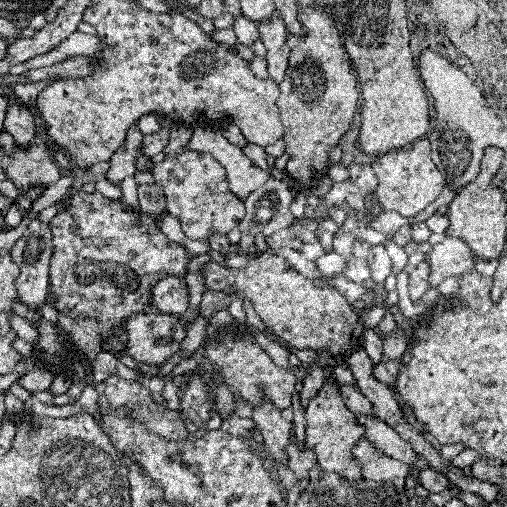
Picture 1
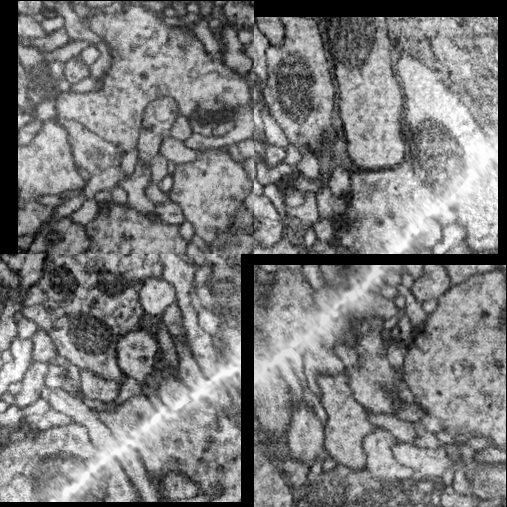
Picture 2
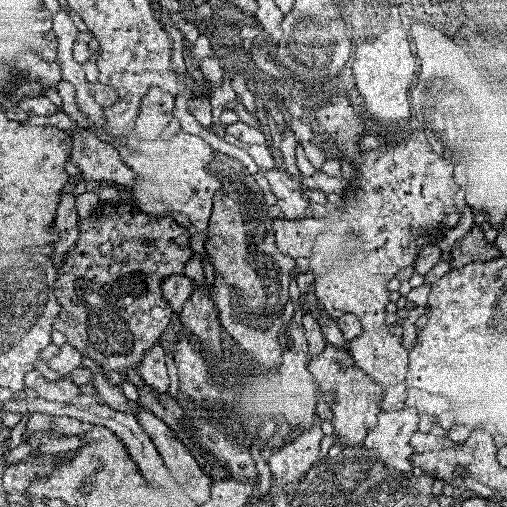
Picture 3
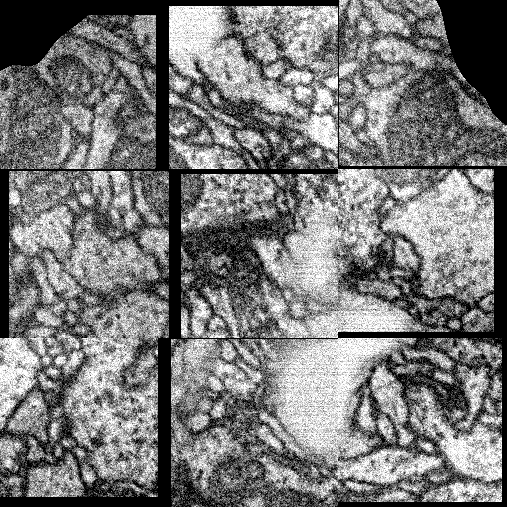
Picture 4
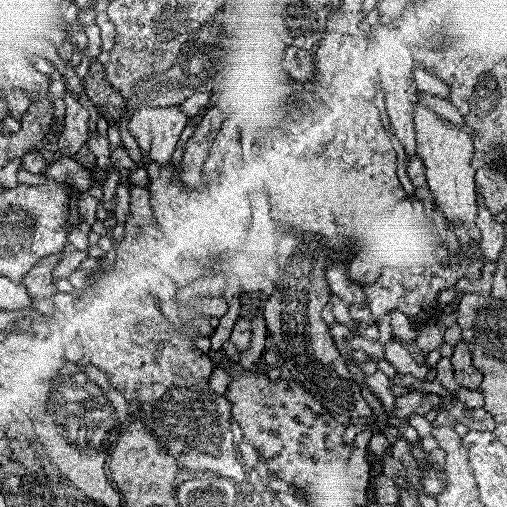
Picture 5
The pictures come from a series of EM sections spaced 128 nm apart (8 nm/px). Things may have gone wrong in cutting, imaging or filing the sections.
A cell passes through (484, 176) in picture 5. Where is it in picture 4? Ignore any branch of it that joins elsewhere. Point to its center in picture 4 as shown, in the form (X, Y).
(356, 118)

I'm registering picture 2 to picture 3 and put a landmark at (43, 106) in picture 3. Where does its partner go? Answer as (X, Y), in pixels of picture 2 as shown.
(55, 112)

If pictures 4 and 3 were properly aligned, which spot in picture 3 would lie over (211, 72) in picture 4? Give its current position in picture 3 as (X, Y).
(158, 475)

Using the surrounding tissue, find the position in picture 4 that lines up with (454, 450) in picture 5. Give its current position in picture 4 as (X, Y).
(463, 344)

